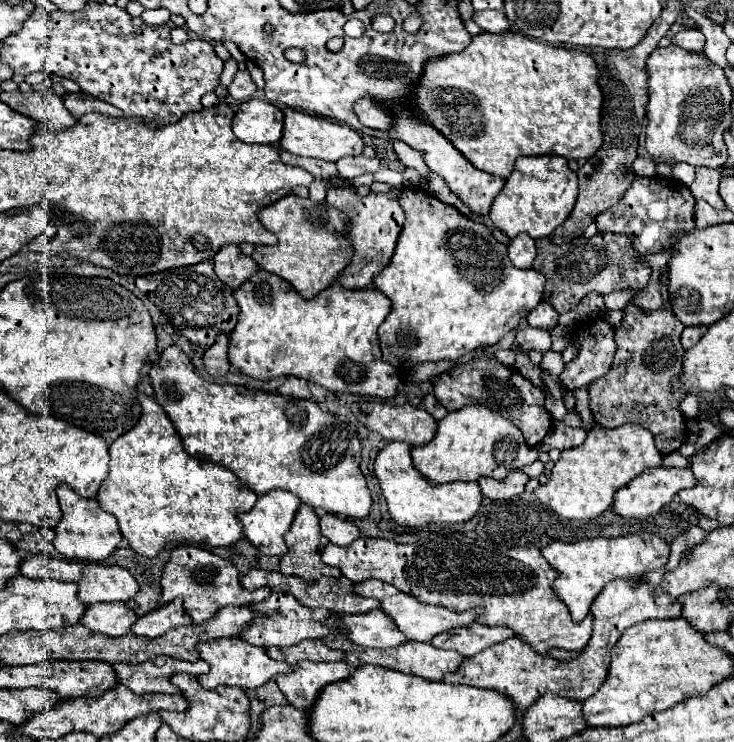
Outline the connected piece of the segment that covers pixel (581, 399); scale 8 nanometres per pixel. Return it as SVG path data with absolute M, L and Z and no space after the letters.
M589 385L577 389L577 391L573 393L573 397L575 397L575 411L581 415L581 419L583 419L585 423L593 425L595 421L593 421L591 409L589 409Z

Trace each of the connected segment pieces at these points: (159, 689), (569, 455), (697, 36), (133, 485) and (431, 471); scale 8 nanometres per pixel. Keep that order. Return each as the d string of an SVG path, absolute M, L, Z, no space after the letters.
M157 657L145 663L115 663L113 665L119 677L119 683L129 687L137 695L145 693L179 693L179 689L171 683L171 677L175 673L191 673L191 675L203 675L209 671L209 663L203 659L197 663L179 661L179 659L165 659Z
M593 425L583 445L561 453L549 481L535 495L565 519L595 519L613 505L613 497L621 487L645 469L661 467L661 459L663 455L655 447L653 435L645 427L621 425L617 429L605 429Z
M685 29L685 31L679 31L677 35L671 37L673 45L681 47L681 49L687 49L687 51L701 51L703 45L705 45L705 37L699 29Z
M157 401L145 405L139 423L109 447L111 469L99 487L99 505L117 517L131 549L145 557L155 557L169 541L207 547L237 543L243 537L237 513L253 509L257 495L229 469L189 457L173 423L169 421L169 429L161 423L165 415L161 405Z
M469 405L443 417L435 439L427 445L413 447L411 455L415 469L433 483L477 481L479 477L505 479L509 473L531 465L539 457L533 447L527 447L521 431L511 421L483 405Z

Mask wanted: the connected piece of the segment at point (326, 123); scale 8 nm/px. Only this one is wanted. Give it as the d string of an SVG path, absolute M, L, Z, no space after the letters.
M285 109L285 127L281 137L281 147L293 155L301 157L315 157L325 161L339 161L347 155L361 155L363 151L363 139L357 131L353 131L349 125L339 125L329 119L321 119L309 113L301 113L295 109Z

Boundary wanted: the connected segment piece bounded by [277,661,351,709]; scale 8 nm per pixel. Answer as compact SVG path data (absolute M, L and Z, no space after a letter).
M299 663L291 675L277 675L277 685L287 701L297 709L311 709L323 687L351 675L343 663Z

